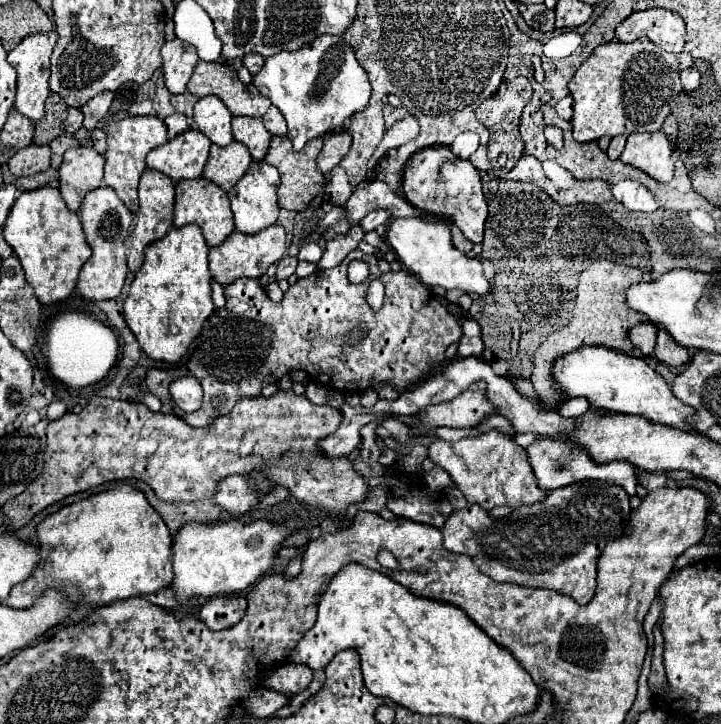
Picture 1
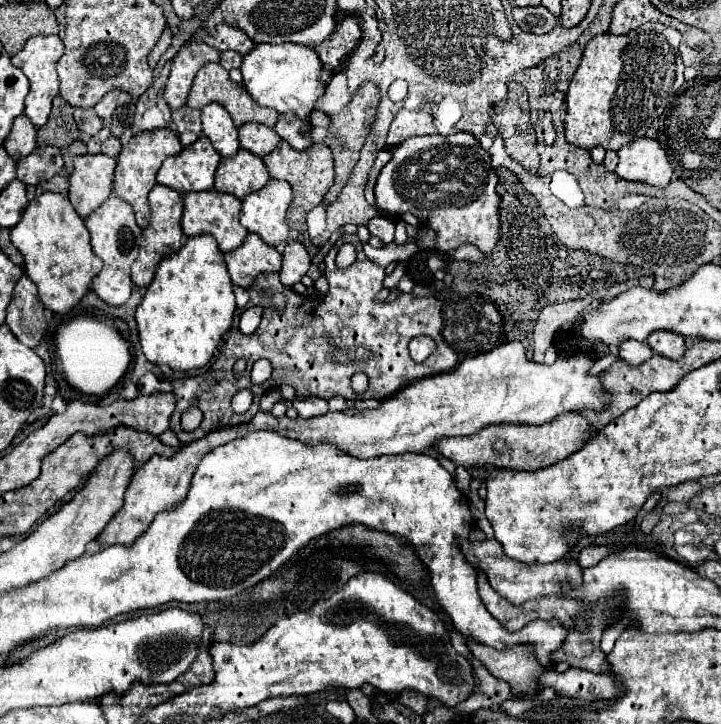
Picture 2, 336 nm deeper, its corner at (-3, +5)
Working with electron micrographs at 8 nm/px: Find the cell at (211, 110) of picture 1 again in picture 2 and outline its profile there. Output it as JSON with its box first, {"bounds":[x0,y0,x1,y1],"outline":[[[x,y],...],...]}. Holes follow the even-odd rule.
{"bounds":[202,103,238,157],"outline":[[[210,103],[202,109],[202,131],[222,157],[234,157],[238,153],[236,125],[222,105]]]}

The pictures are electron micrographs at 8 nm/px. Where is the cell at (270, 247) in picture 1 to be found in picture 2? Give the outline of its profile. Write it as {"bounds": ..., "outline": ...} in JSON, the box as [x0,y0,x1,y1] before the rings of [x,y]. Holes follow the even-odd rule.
{"bounds":[224,233,282,289],"outline":[[[248,233],[242,247],[224,255],[232,283],[248,289],[260,273],[278,273],[282,255],[276,247],[266,245],[258,235]]]}

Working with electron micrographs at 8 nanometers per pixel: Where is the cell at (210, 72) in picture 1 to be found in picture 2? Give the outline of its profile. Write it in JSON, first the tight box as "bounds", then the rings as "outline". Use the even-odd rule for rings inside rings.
{"bounds":[186,63,278,127],"outline":[[[206,63],[198,71],[198,75],[194,77],[192,91],[190,91],[187,97],[186,105],[190,105],[192,109],[202,109],[204,105],[208,105],[212,101],[222,105],[230,113],[230,117],[234,119],[234,125],[238,125],[238,127],[244,125],[244,123],[250,123],[250,121],[258,121],[258,123],[264,123],[264,125],[272,127],[278,121],[278,113],[274,109],[266,109],[266,107],[254,103],[254,99],[250,99],[250,93],[242,85],[230,81],[228,71],[220,63]]]}

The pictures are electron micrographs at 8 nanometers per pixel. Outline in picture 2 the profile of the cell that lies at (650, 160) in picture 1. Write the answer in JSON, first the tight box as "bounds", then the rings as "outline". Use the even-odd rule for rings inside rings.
{"bounds":[616,139,674,187],"outline":[[[634,139],[618,151],[620,163],[616,175],[628,181],[640,181],[656,187],[666,187],[674,175],[666,151],[656,139]]]}

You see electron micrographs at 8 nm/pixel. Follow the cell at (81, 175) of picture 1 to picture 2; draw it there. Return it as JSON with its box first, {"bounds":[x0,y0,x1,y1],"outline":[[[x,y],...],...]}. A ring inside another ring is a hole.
{"bounds":[68,155,116,217],"outline":[[[80,155],[74,159],[68,199],[80,217],[88,217],[112,193],[116,161],[108,155]]]}

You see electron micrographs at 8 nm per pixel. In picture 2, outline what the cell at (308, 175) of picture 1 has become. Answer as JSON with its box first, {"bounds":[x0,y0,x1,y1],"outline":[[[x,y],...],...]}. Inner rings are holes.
{"bounds":[264,141,334,233],"outline":[[[282,141],[270,155],[264,157],[264,163],[274,179],[288,181],[292,191],[294,191],[294,201],[288,209],[288,225],[290,229],[296,229],[300,233],[306,231],[306,215],[312,211],[316,205],[322,203],[326,191],[332,187],[334,181],[334,159],[332,151],[324,143],[316,143],[306,151],[294,151],[286,141]]]}

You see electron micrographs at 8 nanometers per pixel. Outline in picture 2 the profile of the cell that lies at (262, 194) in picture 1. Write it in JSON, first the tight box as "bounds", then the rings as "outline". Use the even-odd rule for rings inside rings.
{"bounds":[240,179,292,247],"outline":[[[270,179],[266,187],[242,199],[240,223],[250,233],[258,233],[258,237],[262,237],[268,245],[276,247],[284,243],[290,233],[286,211],[292,203],[292,197],[292,189],[286,181]]]}

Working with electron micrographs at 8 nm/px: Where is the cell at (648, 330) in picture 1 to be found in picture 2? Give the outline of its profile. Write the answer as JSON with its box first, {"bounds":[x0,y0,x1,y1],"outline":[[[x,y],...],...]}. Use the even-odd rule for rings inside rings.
{"bounds":[618,341,652,365],"outline":[[[626,341],[626,343],[620,345],[620,353],[618,355],[628,365],[642,365],[644,361],[648,361],[652,357],[652,351],[644,341],[642,343]]]}

